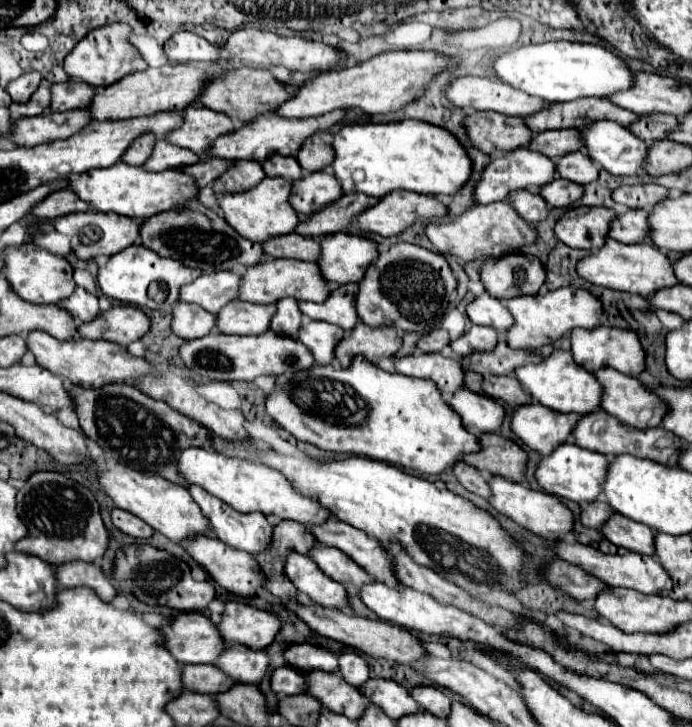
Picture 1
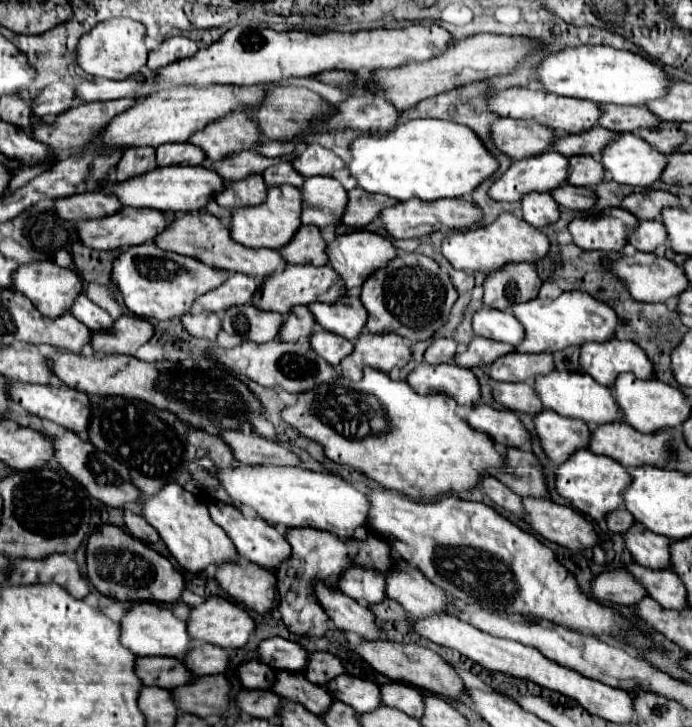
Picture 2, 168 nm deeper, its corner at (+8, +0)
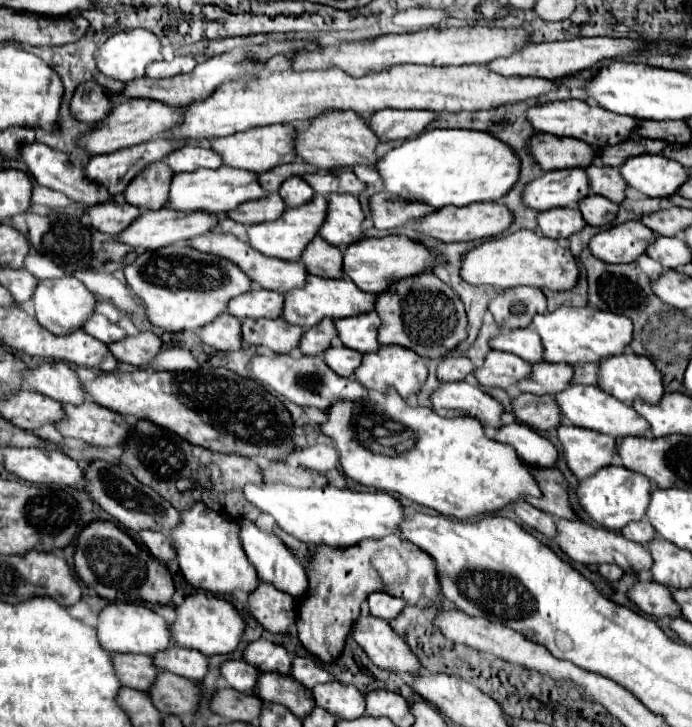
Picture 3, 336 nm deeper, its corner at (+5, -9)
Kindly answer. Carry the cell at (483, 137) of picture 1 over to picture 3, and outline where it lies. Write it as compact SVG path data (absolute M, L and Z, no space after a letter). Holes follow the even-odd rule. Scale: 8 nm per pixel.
M538 134L532 140L534 160L542 170L588 168L596 162L596 148L578 138L556 138L552 134Z

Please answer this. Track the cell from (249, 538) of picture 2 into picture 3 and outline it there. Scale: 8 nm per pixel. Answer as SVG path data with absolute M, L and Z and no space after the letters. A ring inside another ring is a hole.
M240 520L240 538L242 538L242 546L244 552L248 556L248 560L256 566L256 572L260 576L260 580L276 586L278 590L294 596L296 600L300 600L300 594L304 594L304 590L308 590L308 578L306 578L306 570L304 566L288 552L288 548L284 546L284 542L276 536L276 534L266 534L262 530L256 528L254 522L250 520Z

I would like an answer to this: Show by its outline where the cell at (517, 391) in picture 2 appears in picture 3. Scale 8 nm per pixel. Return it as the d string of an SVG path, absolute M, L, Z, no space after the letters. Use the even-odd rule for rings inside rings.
M520 394L512 402L514 416L520 422L536 430L552 430L560 426L560 408L552 396L534 396L534 394Z

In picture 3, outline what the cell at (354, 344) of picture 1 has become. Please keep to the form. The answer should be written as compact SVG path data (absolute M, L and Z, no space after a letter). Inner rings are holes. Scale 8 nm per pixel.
M380 346L378 352L374 354L364 354L364 360L360 364L360 368L354 372L354 378L366 386L368 390L378 390L384 394L384 390L388 388L396 388L398 394L406 400L412 394L418 394L420 388L424 386L426 378L428 378L428 368L426 368L426 360L420 358L416 352L402 348L402 346Z

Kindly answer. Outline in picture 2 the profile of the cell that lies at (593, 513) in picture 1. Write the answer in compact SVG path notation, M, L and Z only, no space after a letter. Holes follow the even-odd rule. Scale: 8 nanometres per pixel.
M615 509L615 511L611 511L611 513L607 513L605 515L605 521L607 521L607 529L611 531L611 533L623 533L631 523L633 523L633 517L631 517L631 513L629 511L625 511L625 509Z

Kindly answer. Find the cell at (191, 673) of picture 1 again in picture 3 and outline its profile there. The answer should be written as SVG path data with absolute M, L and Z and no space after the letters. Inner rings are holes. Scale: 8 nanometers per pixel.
M112 654L116 674L120 676L122 686L148 690L154 684L158 670L152 664L152 658L142 654Z

